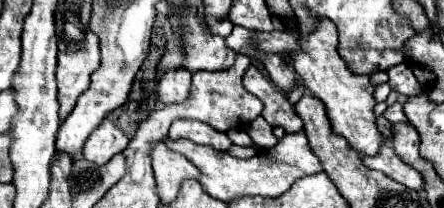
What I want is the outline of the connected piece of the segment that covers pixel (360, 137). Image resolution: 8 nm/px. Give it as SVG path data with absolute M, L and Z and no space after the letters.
M319 21L315 33L311 37L299 39L303 41L303 49L299 53L293 53L293 69L303 79L305 87L323 101L331 127L337 135L345 137L349 147L363 153L363 155L379 155L379 149L383 145L383 135L379 133L375 125L375 83L369 75L357 75L351 69L347 69L345 61L337 53L337 29L331 25L331 21Z

